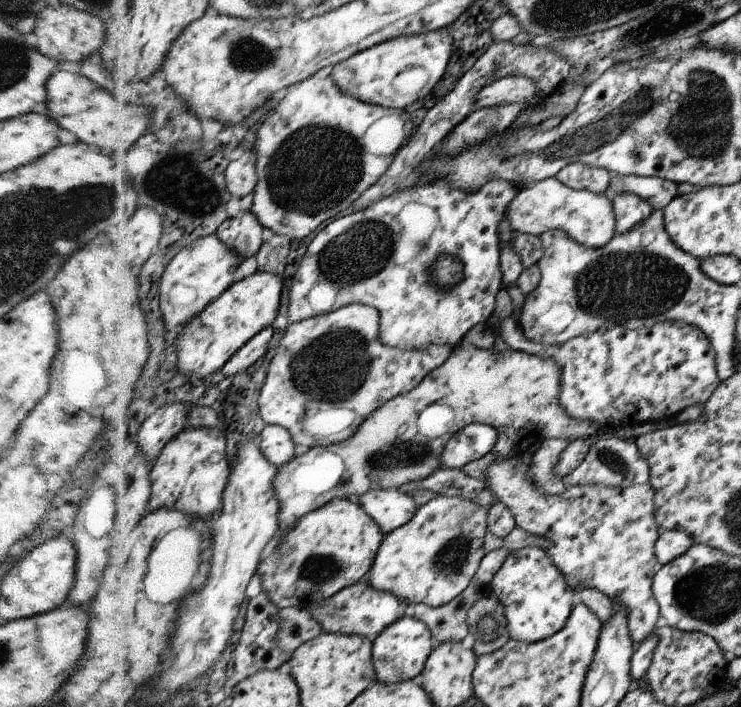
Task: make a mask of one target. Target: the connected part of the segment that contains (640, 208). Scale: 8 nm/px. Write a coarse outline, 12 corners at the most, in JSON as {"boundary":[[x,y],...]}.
{"boundary":[[634,193],[611,196],[615,232],[627,233],[653,206]]}

